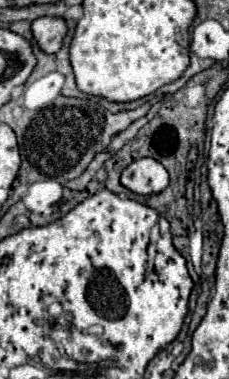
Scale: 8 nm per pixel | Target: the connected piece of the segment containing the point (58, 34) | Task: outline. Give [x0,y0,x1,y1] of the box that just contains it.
[32,16,68,54]

